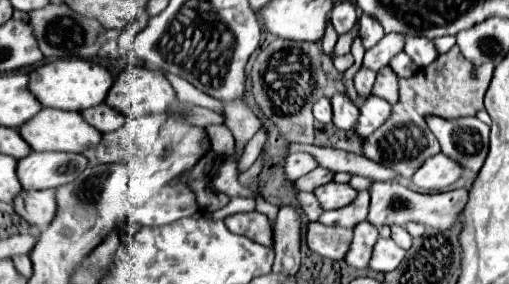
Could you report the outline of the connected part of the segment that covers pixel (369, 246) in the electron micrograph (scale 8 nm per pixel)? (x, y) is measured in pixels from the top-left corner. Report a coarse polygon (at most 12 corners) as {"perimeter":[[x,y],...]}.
{"perimeter":[[370,222],[354,228],[352,250],[346,262],[354,268],[368,268],[378,228]]}

